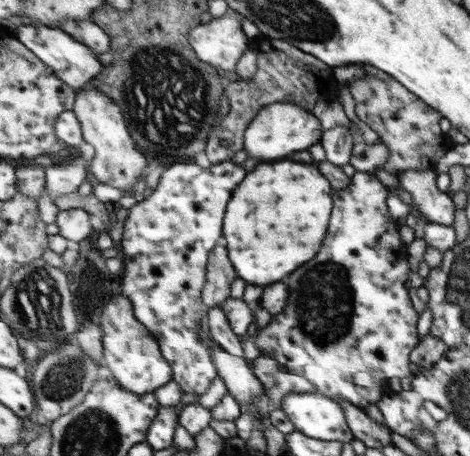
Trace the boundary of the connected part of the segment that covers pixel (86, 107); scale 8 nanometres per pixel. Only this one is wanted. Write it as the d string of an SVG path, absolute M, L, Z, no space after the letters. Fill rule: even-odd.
M86 86L75 93L74 105L71 111L80 125L81 135L84 141L94 148L93 159L88 169L93 176L108 176L108 186L127 191L136 184L136 179L142 172L142 166L146 166L146 158L134 148L132 139L124 128L124 120L116 103L108 96L104 96L98 89ZM126 176L130 180L126 180Z

